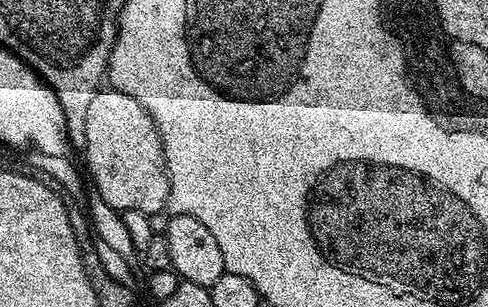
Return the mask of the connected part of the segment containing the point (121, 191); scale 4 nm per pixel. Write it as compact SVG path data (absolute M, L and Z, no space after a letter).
M111 87L101 88L90 99L90 108L86 114L86 143L82 156L88 160L88 173L92 176L95 192L100 193L102 199L110 207L126 211L142 211L149 215L164 213L168 208L170 195L170 179L166 167L166 155L162 147L162 139L158 135L158 127L152 121L152 116L138 103L138 99L127 97L125 93Z

